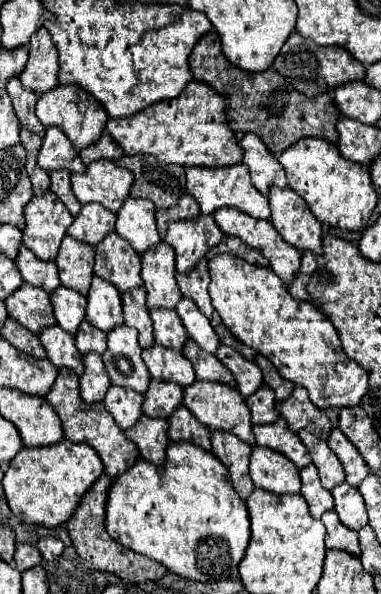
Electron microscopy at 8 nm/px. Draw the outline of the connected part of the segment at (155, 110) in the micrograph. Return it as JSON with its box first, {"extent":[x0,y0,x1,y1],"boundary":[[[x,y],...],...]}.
{"extent":[107,80,243,166],"boundary":[[[191,80],[185,90],[171,100],[161,100],[127,118],[109,118],[107,134],[125,150],[125,154],[151,154],[159,162],[179,166],[233,166],[243,158],[243,148],[227,126],[225,102],[211,86]]]}

